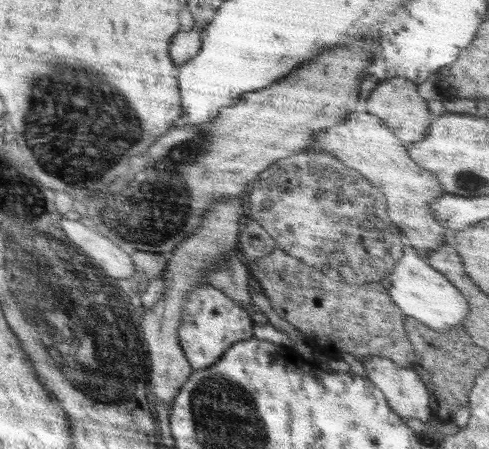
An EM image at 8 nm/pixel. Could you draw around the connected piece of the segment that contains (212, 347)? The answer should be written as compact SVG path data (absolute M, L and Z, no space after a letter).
M200 281L182 301L182 321L178 327L178 341L193 370L202 370L216 364L222 354L232 344L254 338L252 313L234 299L228 297L222 289L208 282Z

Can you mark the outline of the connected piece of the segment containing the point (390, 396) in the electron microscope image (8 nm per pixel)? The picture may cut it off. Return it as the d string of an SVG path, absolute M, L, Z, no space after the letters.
M366 356L362 358L362 365L366 377L384 393L390 410L396 412L400 418L418 418L423 421L431 419L430 394L424 382L418 377L418 369L397 366L392 360L382 356Z

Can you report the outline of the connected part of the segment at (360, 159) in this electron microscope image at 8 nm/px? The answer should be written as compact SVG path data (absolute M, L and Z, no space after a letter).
M352 112L342 124L319 133L312 144L314 149L330 153L346 166L360 170L359 173L366 180L382 191L390 210L388 216L398 224L398 230L403 232L420 254L426 255L426 252L438 250L442 244L446 244L447 228L440 225L430 204L447 192L444 192L434 173L410 160L406 144L378 116Z

